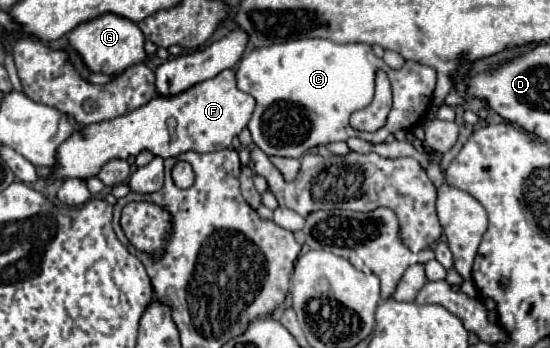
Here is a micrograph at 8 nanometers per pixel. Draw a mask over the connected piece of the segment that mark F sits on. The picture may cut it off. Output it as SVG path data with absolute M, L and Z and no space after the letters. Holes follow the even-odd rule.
M233 69L221 71L217 77L201 81L187 91L173 97L153 97L147 105L127 113L125 117L117 117L113 121L87 125L83 133L75 133L65 141L57 153L59 165L49 175L49 181L55 179L71 179L71 177L91 177L95 175L103 163L111 159L127 159L129 155L139 155L143 149L151 151L157 157L175 157L187 151L221 151L231 147L231 141L245 129L251 119L255 101L251 95L243 93L235 85ZM167 119L175 119L175 133L169 133Z

